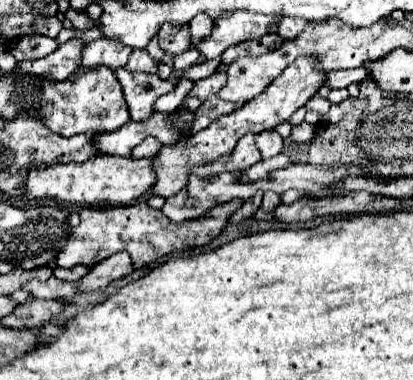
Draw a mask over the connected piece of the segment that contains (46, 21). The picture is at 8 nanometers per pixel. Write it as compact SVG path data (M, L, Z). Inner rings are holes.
M38 16L34 20L33 33L45 35L51 39L55 39L61 31L61 21L54 17Z

